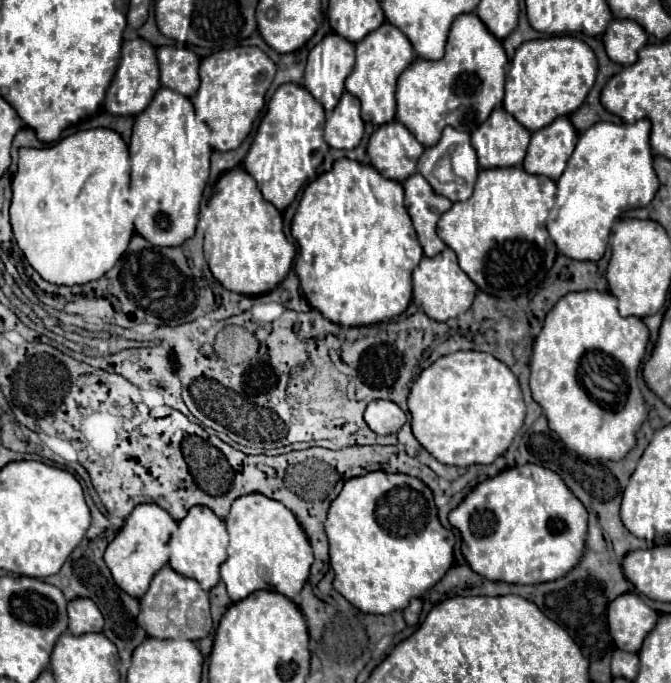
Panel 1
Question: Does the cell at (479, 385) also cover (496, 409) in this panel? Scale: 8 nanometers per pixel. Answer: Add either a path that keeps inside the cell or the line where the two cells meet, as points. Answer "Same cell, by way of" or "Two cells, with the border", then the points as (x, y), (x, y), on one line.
Same cell, by way of (486, 397)

